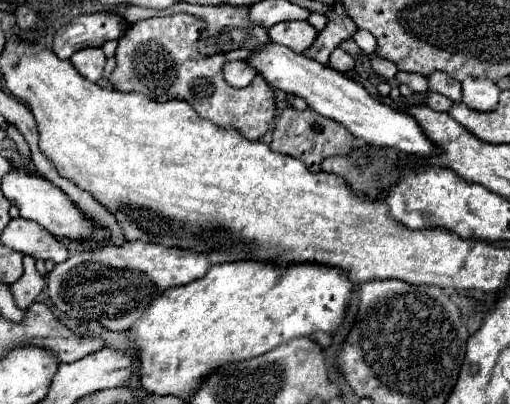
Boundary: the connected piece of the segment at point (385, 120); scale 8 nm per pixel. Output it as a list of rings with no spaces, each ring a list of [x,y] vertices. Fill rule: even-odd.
[[[276,43],[252,51],[252,57],[248,61],[256,69],[256,73],[268,81],[268,85],[302,97],[312,111],[342,123],[362,143],[392,147],[396,151],[418,155],[418,157],[428,157],[430,153],[434,155],[436,147],[426,139],[426,135],[410,115],[376,101],[374,97],[368,95],[368,91],[362,85],[344,77],[340,71],[328,69],[328,65],[320,65],[318,61],[308,59],[302,53],[294,53],[292,49]]]

